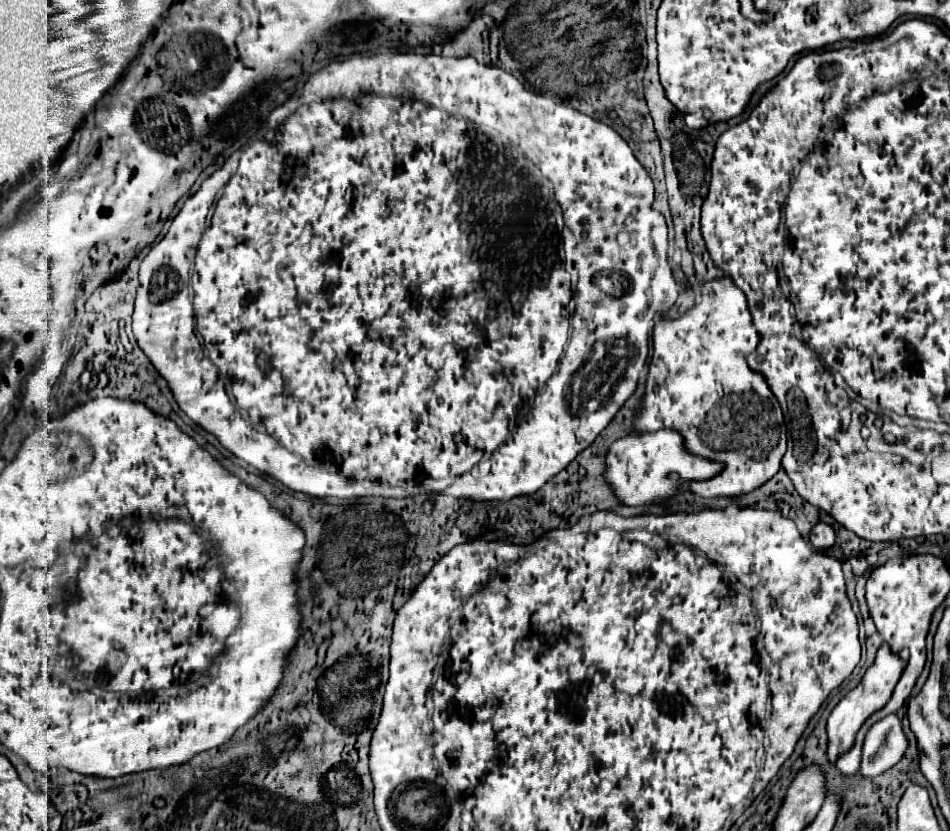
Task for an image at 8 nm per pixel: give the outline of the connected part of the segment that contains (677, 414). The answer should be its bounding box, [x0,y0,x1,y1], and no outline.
[635,277,787,497]

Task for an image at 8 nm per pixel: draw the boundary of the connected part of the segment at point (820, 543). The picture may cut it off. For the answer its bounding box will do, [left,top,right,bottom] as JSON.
[809,521,835,551]

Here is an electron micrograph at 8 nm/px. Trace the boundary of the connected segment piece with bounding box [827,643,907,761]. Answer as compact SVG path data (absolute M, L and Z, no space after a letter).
M883 643L879 647L877 657L875 657L873 665L867 669L867 673L863 675L861 683L837 703L837 707L831 711L831 715L827 719L827 735L829 735L827 755L829 755L829 761L835 761L839 755L847 753L853 747L855 735L861 729L861 725L865 723L865 719L869 715L873 715L877 709L881 709L883 705L887 705L899 677L903 675L903 665L907 665L907 651L891 653L891 647L887 643Z

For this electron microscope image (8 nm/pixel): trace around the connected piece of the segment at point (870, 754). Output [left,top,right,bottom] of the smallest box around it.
[861,715,907,777]

